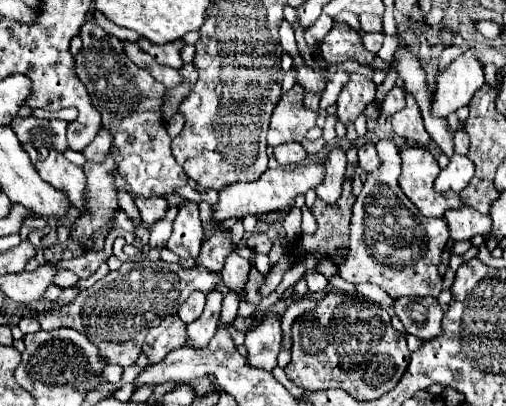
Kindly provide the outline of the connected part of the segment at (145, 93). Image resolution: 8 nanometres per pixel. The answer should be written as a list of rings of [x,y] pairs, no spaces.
[[[93,17],[81,27],[79,35],[83,47],[75,55],[77,77],[85,83],[95,109],[101,113],[103,127],[113,135],[111,151],[117,161],[117,173],[129,183],[135,195],[143,197],[163,197],[173,193],[175,187],[187,185],[189,177],[171,155],[171,137],[161,117],[165,85],[153,79],[149,71],[135,67],[123,53],[123,43],[115,35],[105,33]]]

